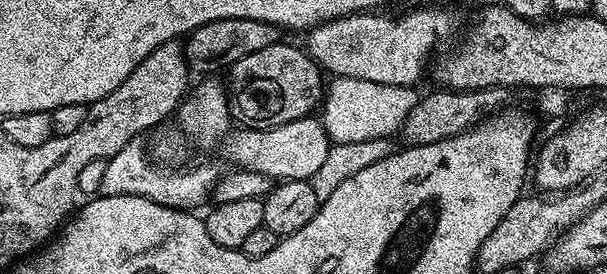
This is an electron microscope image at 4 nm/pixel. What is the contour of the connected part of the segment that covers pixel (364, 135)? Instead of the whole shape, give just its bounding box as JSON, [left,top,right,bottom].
[319,77,419,144]

